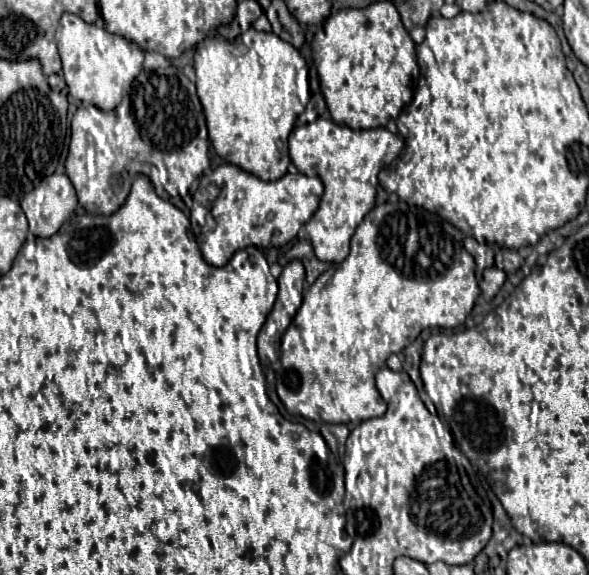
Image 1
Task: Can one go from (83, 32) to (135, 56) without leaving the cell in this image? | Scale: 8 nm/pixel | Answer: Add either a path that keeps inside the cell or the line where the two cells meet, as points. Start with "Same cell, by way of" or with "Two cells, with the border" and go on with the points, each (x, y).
Same cell, by way of (98, 61), (117, 53), (126, 58)

